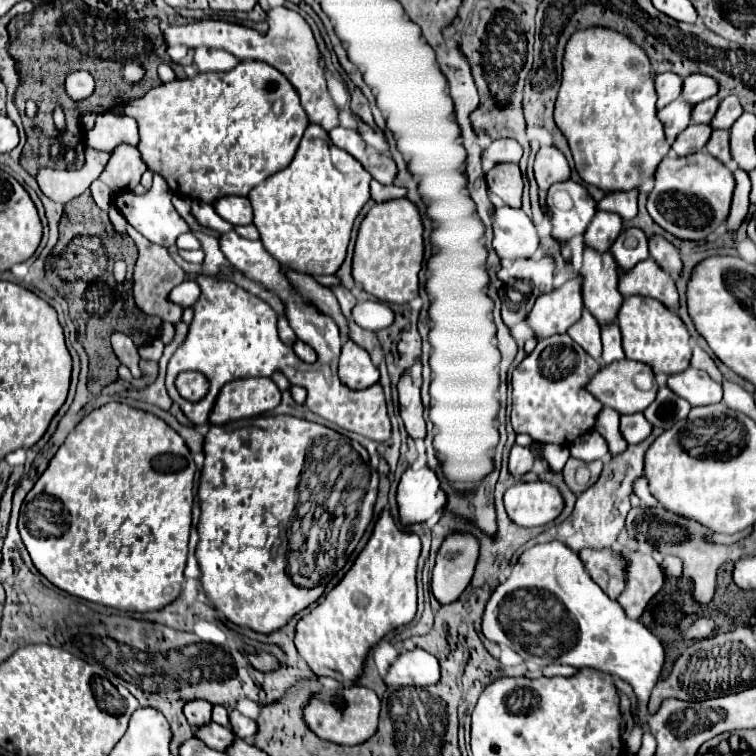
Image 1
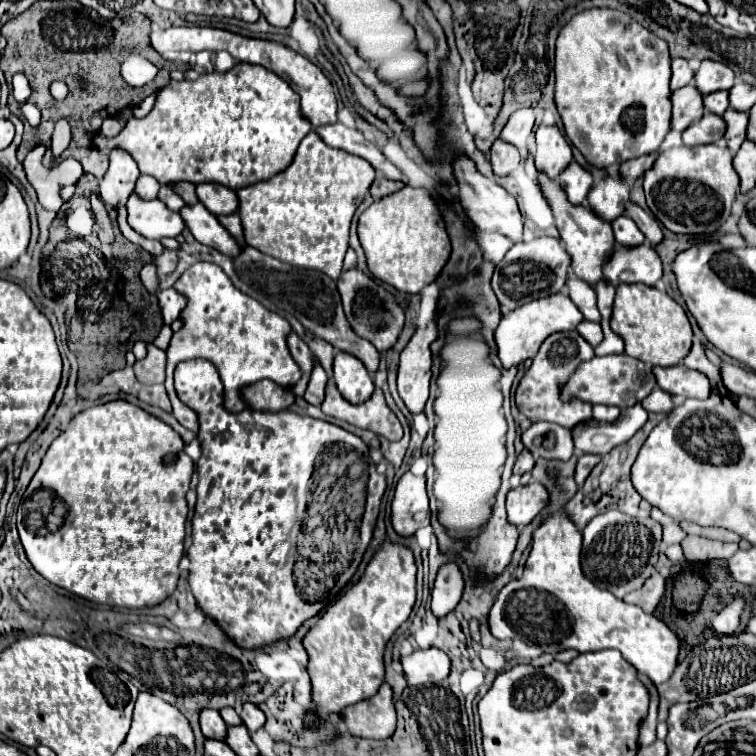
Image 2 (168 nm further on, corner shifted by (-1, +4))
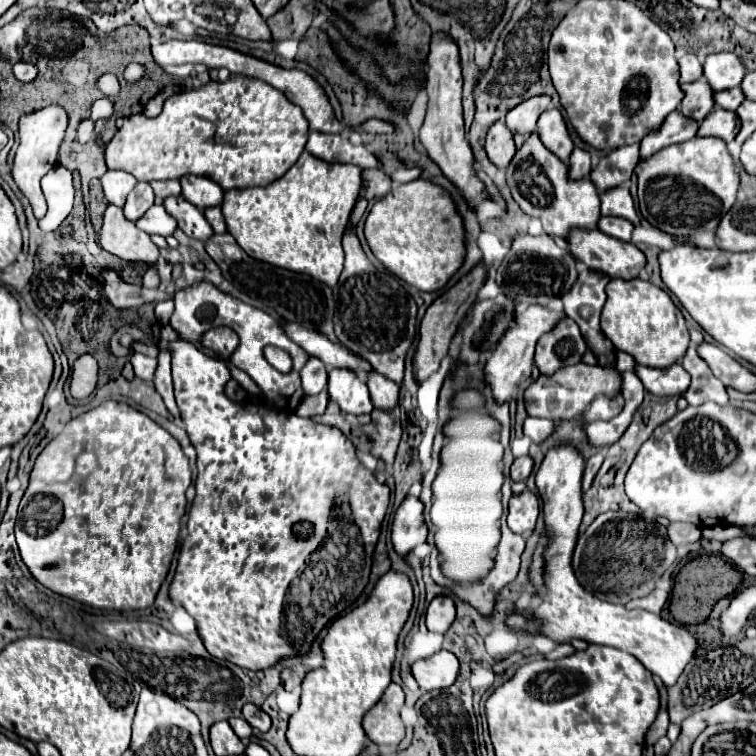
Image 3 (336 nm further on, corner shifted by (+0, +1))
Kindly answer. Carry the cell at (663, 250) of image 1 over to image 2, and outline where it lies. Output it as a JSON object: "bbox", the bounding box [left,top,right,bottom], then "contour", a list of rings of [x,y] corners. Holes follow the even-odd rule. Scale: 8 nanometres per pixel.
{"bbox":[626,204,664,246],"contour":[[[632,204],[628,206],[626,210],[630,214],[630,218],[638,224],[638,228],[642,230],[642,234],[646,236],[646,240],[650,240],[652,246],[658,246],[662,240],[664,240],[664,234],[662,234],[662,228],[658,224],[658,220],[654,216],[650,216],[648,212],[644,212],[640,206]]]}

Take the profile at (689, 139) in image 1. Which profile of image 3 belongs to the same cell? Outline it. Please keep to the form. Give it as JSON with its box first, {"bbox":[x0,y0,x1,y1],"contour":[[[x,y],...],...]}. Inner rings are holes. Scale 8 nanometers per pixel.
{"bbox":[697,107,739,143],"contour":[[[717,107],[703,119],[697,135],[699,137],[719,137],[729,143],[735,139],[735,133],[739,133],[739,115],[735,111]]]}

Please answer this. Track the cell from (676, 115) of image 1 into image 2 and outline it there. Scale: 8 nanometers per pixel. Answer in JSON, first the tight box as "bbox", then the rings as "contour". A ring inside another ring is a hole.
{"bbox":[672,84,704,132],"contour":[[[688,84],[676,92],[672,92],[672,130],[682,132],[690,124],[698,122],[704,114],[702,106],[702,94],[696,90],[696,86]]]}

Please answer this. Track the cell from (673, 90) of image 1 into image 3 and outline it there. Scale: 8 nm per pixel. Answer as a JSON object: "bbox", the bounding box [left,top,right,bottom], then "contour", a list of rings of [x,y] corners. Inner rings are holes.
{"bbox":[679,53,703,83],"contour":[[[693,53],[681,55],[679,67],[681,67],[681,83],[693,83],[703,77],[703,65],[699,63],[697,55],[693,55]]]}

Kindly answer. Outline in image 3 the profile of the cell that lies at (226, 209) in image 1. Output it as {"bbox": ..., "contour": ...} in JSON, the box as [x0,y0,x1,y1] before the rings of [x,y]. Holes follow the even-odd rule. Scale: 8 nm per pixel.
{"bbox":[179,175,223,209],"contour":[[[187,175],[187,177],[181,177],[179,183],[181,183],[181,195],[189,203],[197,205],[199,209],[215,207],[215,205],[221,205],[223,201],[223,189],[207,177]]]}

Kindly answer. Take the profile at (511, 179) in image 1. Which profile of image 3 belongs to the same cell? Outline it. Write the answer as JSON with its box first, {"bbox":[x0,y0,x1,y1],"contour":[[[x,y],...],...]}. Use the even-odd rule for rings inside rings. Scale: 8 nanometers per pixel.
{"bbox":[485,121,515,169],"contour":[[[495,121],[495,125],[489,127],[487,131],[487,141],[485,141],[485,151],[497,167],[505,169],[509,161],[515,155],[515,143],[513,143],[513,133],[507,129],[503,121]]]}

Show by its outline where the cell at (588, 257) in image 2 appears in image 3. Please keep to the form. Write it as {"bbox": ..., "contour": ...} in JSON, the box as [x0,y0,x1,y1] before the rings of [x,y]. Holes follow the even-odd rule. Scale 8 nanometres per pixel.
{"bbox":[507,133,599,239],"contour":[[[529,133],[523,145],[515,151],[511,165],[507,167],[507,185],[511,189],[513,199],[519,207],[533,217],[539,217],[545,231],[553,237],[565,239],[569,229],[597,229],[599,221],[599,191],[591,183],[589,177],[585,179],[571,179],[569,165],[559,161],[555,153],[551,153],[541,141],[539,133]]]}

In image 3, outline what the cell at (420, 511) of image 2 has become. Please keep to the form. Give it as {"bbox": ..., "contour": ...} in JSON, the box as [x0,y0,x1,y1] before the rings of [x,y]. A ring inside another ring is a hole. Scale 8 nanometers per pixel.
{"bbox":[393,497,427,557],"contour":[[[407,497],[395,513],[393,521],[393,549],[399,557],[405,557],[417,545],[425,543],[427,525],[423,521],[423,503],[415,497]]]}

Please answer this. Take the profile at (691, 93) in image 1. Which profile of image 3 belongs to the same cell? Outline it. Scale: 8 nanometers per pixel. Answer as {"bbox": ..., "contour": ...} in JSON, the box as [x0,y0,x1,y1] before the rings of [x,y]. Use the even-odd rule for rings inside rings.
{"bbox":[703,53,745,91],"contour":[[[715,53],[705,59],[703,77],[715,91],[739,87],[745,77],[745,65],[735,53]]]}

